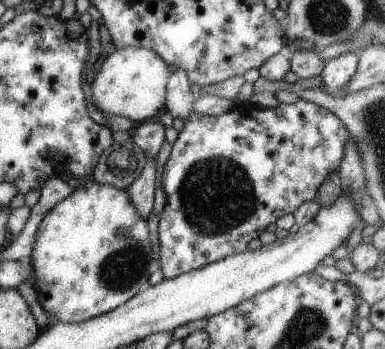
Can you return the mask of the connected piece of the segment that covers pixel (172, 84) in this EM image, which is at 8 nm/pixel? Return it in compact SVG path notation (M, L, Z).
M182 68L172 69L167 85L165 110L172 114L173 119L178 117L184 121L194 111L194 101L191 83L186 70Z

